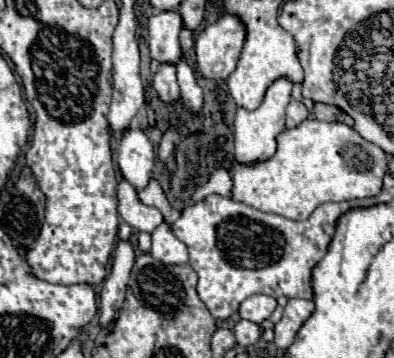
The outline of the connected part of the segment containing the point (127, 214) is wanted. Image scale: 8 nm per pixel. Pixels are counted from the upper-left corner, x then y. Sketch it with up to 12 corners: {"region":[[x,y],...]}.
{"region":[[119,183],[119,215],[135,231],[153,233],[163,221],[136,189]]}

